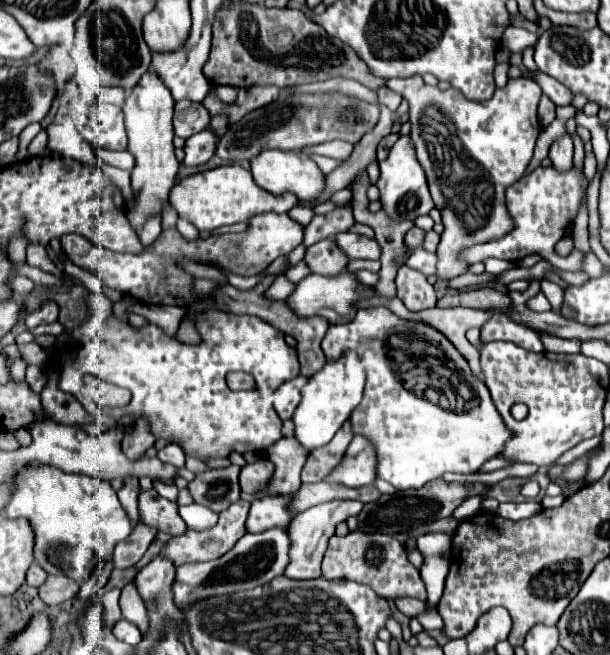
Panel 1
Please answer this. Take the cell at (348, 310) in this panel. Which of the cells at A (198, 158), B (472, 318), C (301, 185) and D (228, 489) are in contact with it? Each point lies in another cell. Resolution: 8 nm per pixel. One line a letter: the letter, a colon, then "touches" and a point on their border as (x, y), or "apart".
A: apart
B: touches (364, 300)
C: apart
D: apart

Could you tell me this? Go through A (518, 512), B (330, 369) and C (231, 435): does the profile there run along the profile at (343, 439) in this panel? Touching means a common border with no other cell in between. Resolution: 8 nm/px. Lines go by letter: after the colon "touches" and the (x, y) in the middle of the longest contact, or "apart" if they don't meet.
A: apart
B: touches (333, 435)
C: apart

